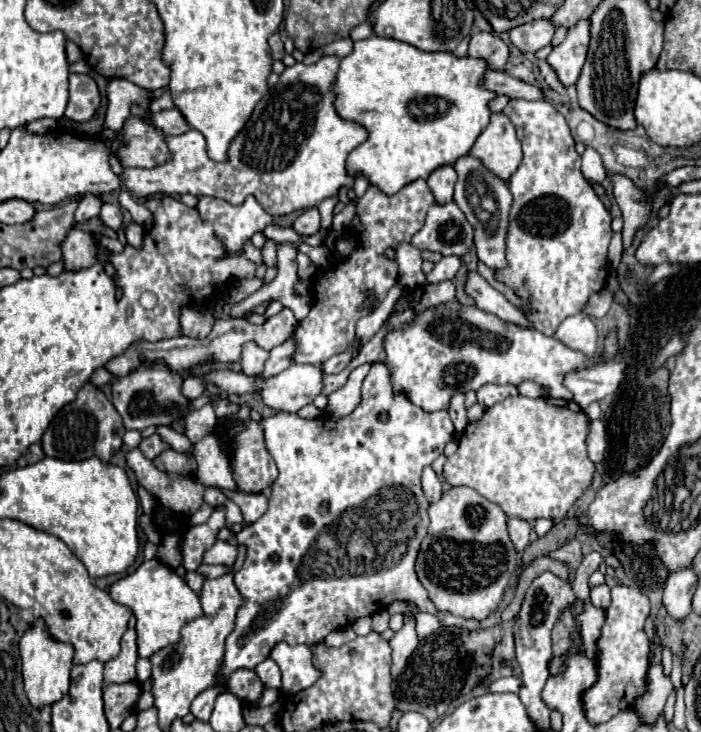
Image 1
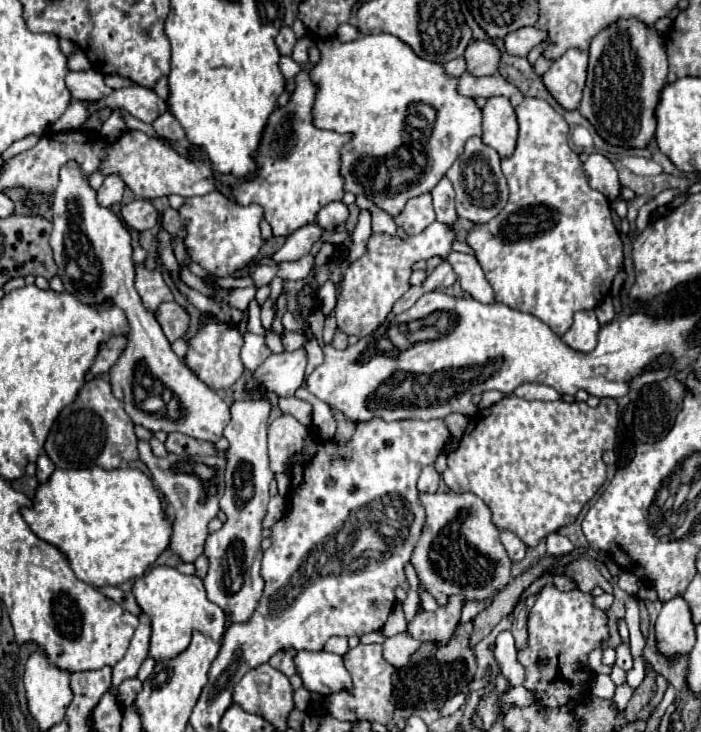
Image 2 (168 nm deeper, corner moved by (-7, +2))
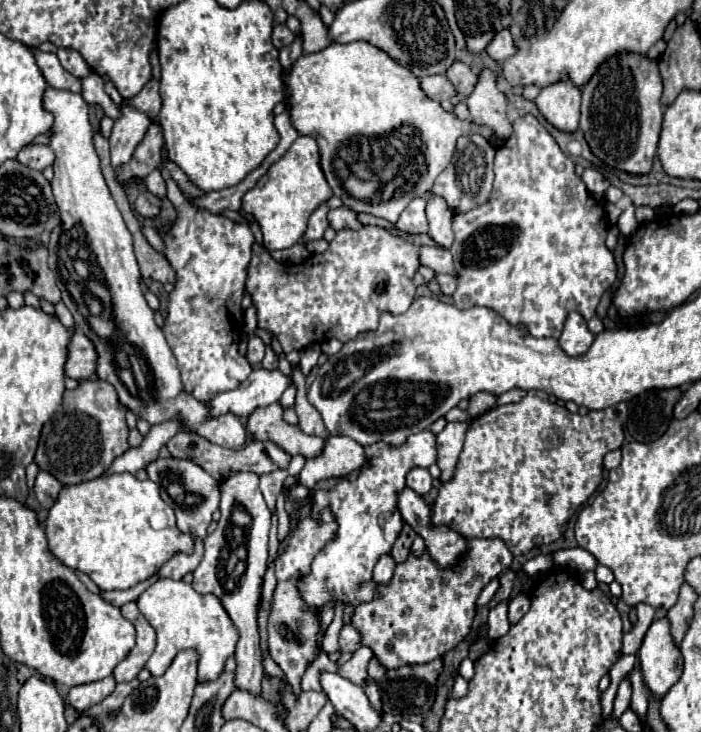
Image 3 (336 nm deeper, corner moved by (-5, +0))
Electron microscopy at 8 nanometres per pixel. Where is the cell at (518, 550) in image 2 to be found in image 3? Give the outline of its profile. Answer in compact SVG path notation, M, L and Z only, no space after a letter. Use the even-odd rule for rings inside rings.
M469 539L469 555L465 555L465 563L457 567L457 571L441 571L437 565L429 559L425 553L423 557L413 557L405 563L399 563L395 567L391 583L377 585L381 591L381 599L375 599L373 603L363 603L353 613L353 625L365 635L367 647L373 649L373 655L387 667L401 667L401 665L415 665L415 663L429 663L437 657L443 657L447 651L451 651L455 645L459 645L473 623L475 615L475 599L481 593L481 589L495 577L499 577L503 571L507 571L513 563L513 553L507 549L507 545L501 539Z

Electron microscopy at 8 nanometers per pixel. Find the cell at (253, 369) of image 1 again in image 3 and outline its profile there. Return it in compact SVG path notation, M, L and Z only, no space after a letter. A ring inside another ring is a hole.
M253 335L249 339L249 345L247 345L247 361L249 361L249 365L253 365L253 367L259 365L261 359L263 359L263 353L265 353L265 345L263 345L261 337Z

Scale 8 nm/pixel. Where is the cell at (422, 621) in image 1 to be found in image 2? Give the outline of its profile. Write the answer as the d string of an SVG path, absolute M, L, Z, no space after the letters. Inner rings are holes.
M469 601L465 607L463 607L463 613L461 613L461 621L471 621L479 611L483 611L487 607L485 601Z

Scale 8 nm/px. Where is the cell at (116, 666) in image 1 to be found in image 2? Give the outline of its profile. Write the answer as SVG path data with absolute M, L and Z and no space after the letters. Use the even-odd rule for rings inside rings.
M141 613L139 627L131 639L131 645L129 645L125 657L113 667L113 687L117 687L123 679L137 675L141 663L149 655L149 639L151 639L151 619L145 613Z

